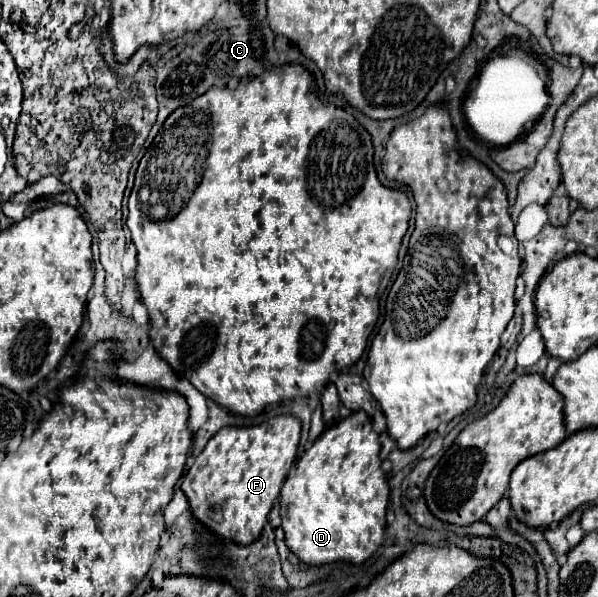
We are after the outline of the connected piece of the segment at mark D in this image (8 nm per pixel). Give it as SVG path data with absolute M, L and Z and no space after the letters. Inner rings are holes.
M351 412L339 424L325 430L305 452L311 468L289 472L281 488L281 520L285 542L303 562L353 562L361 564L381 544L385 530L385 512L389 502L389 480L381 468L381 442L373 430L371 416Z

